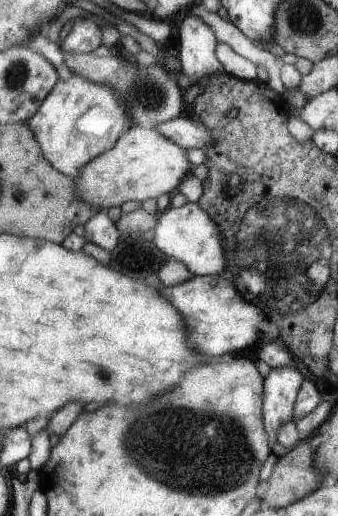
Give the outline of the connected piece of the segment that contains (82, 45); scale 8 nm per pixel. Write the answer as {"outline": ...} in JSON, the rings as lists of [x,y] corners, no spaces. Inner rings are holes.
{"outline":[[[74,18],[73,26],[62,42],[61,50],[68,54],[91,54],[102,45],[103,33],[87,18]]]}

